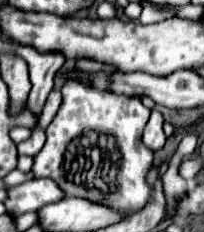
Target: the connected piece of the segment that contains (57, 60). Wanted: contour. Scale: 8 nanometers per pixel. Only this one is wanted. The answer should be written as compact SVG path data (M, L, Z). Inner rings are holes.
M18 46L16 52L20 58L26 60L30 66L30 80L32 80L32 90L28 98L28 110L36 116L36 120L42 114L46 96L54 88L54 76L58 68L64 66L64 58L60 54L38 54L30 46Z

